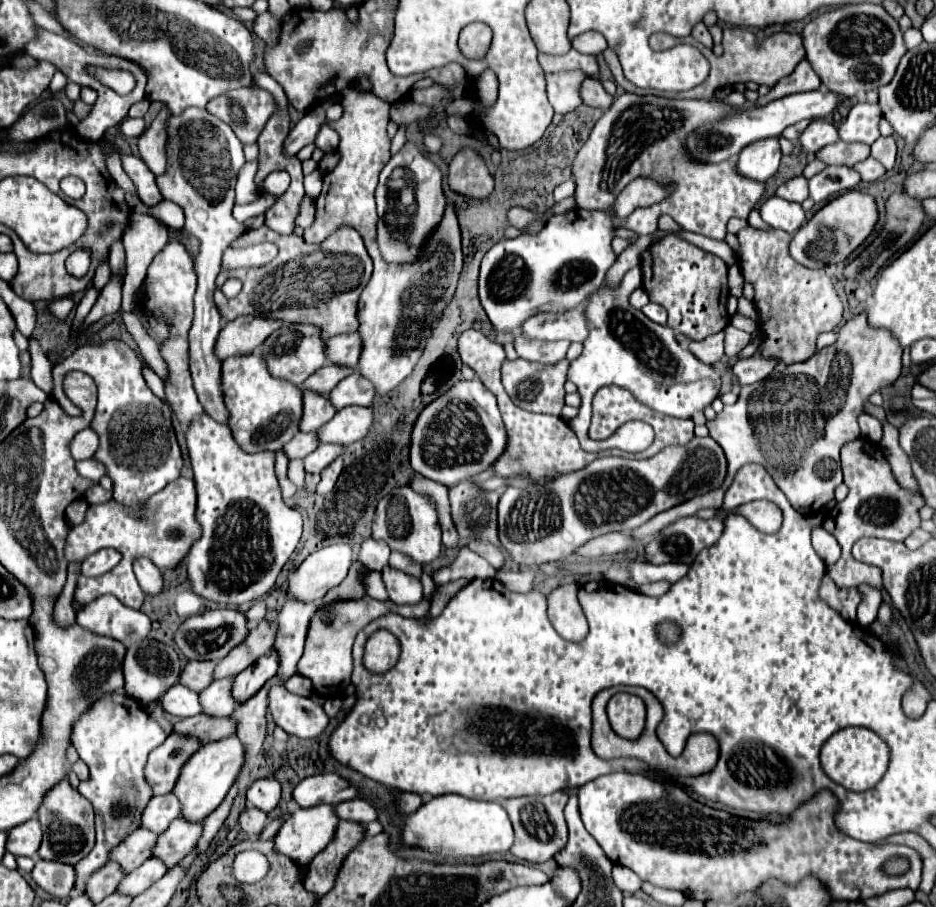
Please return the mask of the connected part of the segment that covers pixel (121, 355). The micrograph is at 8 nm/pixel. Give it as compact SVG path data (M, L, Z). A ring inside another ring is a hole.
M118 339L102 341L100 345L80 347L68 359L54 365L52 369L52 397L68 413L80 415L80 409L72 405L62 391L62 379L68 371L78 369L88 373L98 387L98 405L90 421L90 429L98 433L100 445L94 459L106 467L106 475L114 485L114 499L128 507L144 501L156 491L164 489L170 481L180 477L182 453L172 427L172 409L166 401L158 399L146 385L142 377L142 365L138 355ZM130 465L156 465L148 469L138 469Z

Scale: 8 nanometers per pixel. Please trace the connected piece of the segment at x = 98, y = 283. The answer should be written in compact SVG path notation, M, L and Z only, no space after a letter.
M102 263L102 267L98 267L96 277L94 277L94 283L92 283L92 285L94 285L94 289L96 289L96 291L100 291L100 287L108 283L108 279L110 279L110 269L108 269L108 263Z

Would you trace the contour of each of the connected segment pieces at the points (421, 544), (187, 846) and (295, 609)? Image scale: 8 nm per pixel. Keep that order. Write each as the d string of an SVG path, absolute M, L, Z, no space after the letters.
M398 487L398 489L390 491L390 495L386 495L382 499L382 503L378 503L378 507L376 507L372 537L384 539L390 549L398 549L398 551L410 555L420 565L432 563L440 555L440 551L442 551L440 535L442 533L440 533L438 515L436 515L434 505L426 497L410 491L410 487Z
M174 819L174 823L170 823L170 827L158 835L158 843L154 843L152 857L162 859L162 863L166 863L166 867L174 867L182 857L186 857L194 849L200 833L202 833L202 823L188 823L184 819Z
M288 599L278 615L278 631L272 649L278 653L280 659L278 677L282 683L296 675L296 663L302 657L308 623L314 611L314 603L300 603L296 599Z

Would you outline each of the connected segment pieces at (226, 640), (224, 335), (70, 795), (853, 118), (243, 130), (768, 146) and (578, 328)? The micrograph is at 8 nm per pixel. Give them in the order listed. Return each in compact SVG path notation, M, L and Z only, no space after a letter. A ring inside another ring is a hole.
M208 609L202 615L188 617L174 633L174 643L188 661L220 661L248 635L246 617L238 609Z
M238 317L220 331L218 335L218 359L228 359L230 355L248 355L274 331L282 327L282 321L258 319L258 317Z
M62 779L62 783L56 783L48 793L46 799L42 799L42 807L38 809L38 821L44 831L42 845L38 849L38 857L52 859L68 865L76 865L90 849L94 847L94 811L86 797L74 789L68 779Z
M856 103L850 109L848 117L838 127L840 139L846 143L860 141L860 143L872 145L880 137L880 129L878 129L880 119L882 119L882 113L878 105Z
M240 87L228 91L224 95L224 103L210 113L228 123L236 133L236 137L244 145L248 145L256 143L258 135L262 133L266 121L274 111L276 105L268 91L262 91L258 87Z
M778 137L762 139L762 143L750 143L742 149L742 155L738 155L738 171L750 179L766 181L778 171L780 157Z
M578 307L564 313L538 313L522 325L522 333L532 339L584 341L588 335L586 315Z

